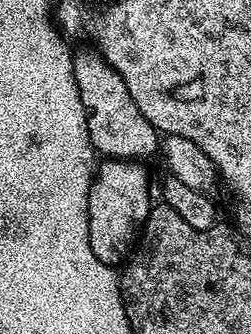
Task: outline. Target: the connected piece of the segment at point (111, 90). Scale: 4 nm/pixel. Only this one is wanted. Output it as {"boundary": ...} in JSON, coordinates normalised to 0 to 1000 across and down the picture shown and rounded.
{"boundary":[[[303,159],[291,171],[291,228],[323,287],[323,311],[347,338],[355,419],[382,464],[426,479],[586,479],[637,458],[641,404],[562,347],[530,287],[498,263],[498,240],[410,177],[406,162]]]}

